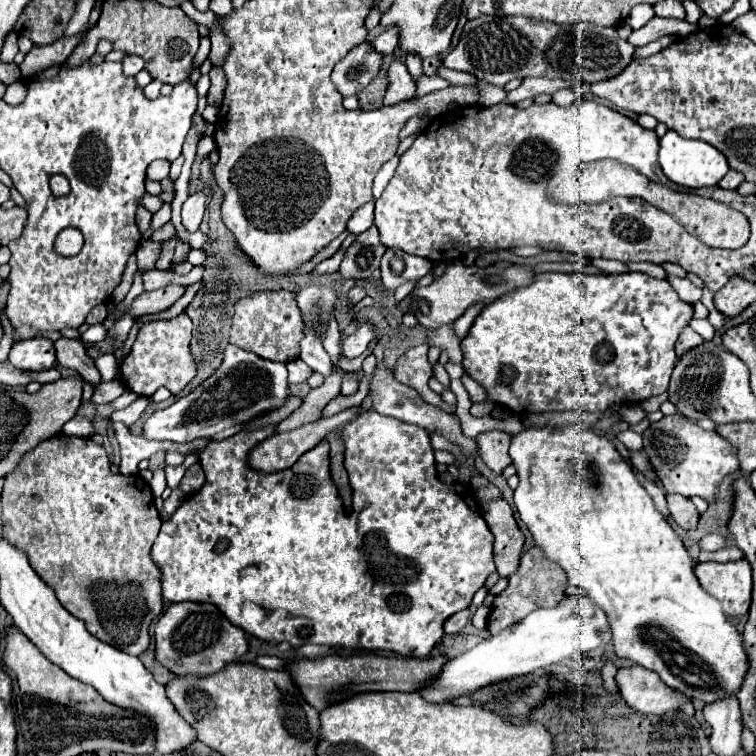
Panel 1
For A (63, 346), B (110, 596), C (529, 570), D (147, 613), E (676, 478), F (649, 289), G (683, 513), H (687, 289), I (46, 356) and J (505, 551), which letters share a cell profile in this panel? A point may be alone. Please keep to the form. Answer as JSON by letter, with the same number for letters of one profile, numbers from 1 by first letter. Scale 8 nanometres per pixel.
{"A":1,"B":2,"C":3,"D":2,"E":4,"F":5,"G":6,"H":7,"I":8,"J":9}

